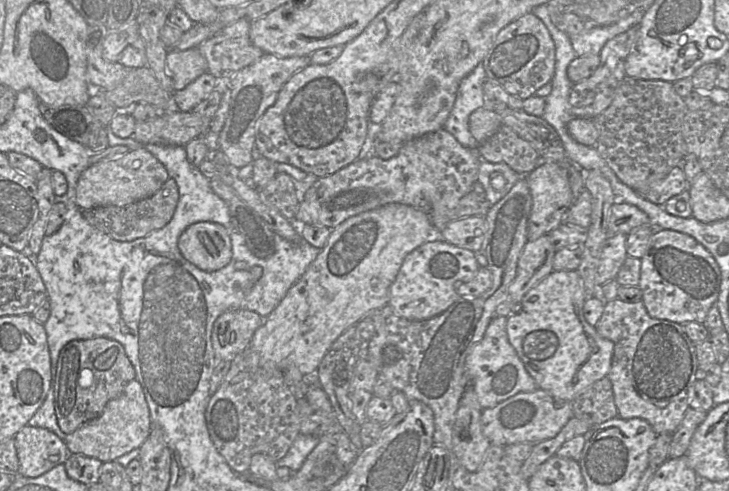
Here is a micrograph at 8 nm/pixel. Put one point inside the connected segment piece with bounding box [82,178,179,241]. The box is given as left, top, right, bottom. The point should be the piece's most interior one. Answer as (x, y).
(123, 223)

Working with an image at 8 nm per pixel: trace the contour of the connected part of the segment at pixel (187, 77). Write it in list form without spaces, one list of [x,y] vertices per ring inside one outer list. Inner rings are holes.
[[[198,48],[185,51],[169,49],[166,68],[168,75],[173,80],[174,91],[177,91],[206,73],[207,61]]]

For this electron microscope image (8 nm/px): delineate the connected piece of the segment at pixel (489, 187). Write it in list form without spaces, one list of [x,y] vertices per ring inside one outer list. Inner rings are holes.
[[[484,160],[479,166],[478,182],[485,189],[487,199],[491,204],[495,204],[503,198],[515,184],[509,182],[502,171],[514,170],[505,163],[491,163]]]

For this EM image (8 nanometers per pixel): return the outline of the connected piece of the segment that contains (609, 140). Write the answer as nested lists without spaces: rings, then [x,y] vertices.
[[[626,75],[611,104],[600,115],[591,118],[599,131],[594,147],[617,178],[641,195],[671,169],[680,166],[684,157],[680,126],[686,112],[684,98],[676,93],[671,82]]]

